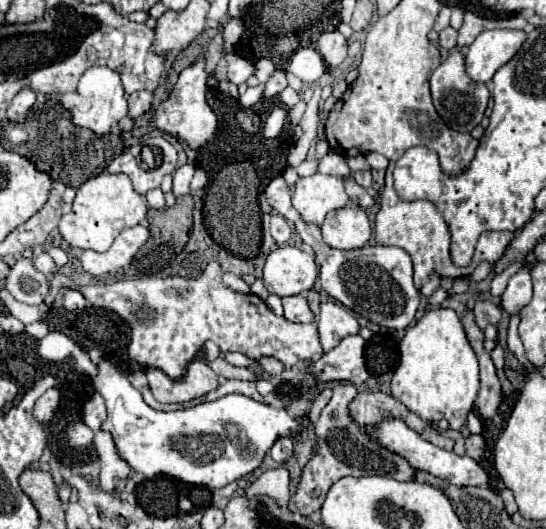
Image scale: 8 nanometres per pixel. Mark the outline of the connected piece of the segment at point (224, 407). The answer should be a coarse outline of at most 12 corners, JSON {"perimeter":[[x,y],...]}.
{"perimeter":[[99,362],[103,430],[135,472],[211,490],[301,418],[243,394],[177,412]]}

